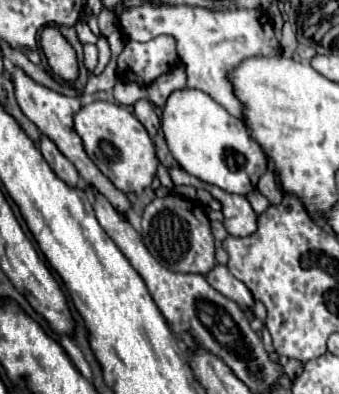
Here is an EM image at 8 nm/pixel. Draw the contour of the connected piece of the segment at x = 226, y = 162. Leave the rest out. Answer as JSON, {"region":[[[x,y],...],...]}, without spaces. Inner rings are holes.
{"region":[[[179,89],[167,97],[161,127],[175,161],[191,175],[217,185],[229,193],[247,195],[255,189],[261,173],[267,171],[267,157],[261,145],[247,133],[237,117],[231,117],[217,101],[199,89]]]}

